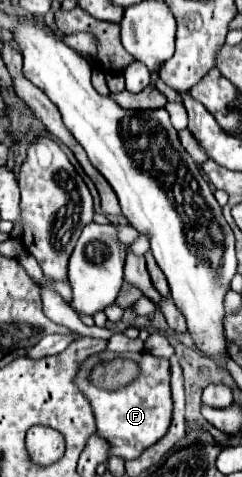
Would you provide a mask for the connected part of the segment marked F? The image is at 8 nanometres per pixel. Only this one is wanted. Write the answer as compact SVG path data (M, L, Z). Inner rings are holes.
M148 351L126 353L126 357L132 357L140 363L140 377L126 389L118 389L118 391L98 389L88 379L86 381L78 379L78 375L76 375L76 383L90 401L98 427L96 433L104 441L108 441L110 457L120 457L124 461L130 461L130 459L138 459L144 449L148 449L166 435L172 419L172 397L170 397L168 359L154 357Z

